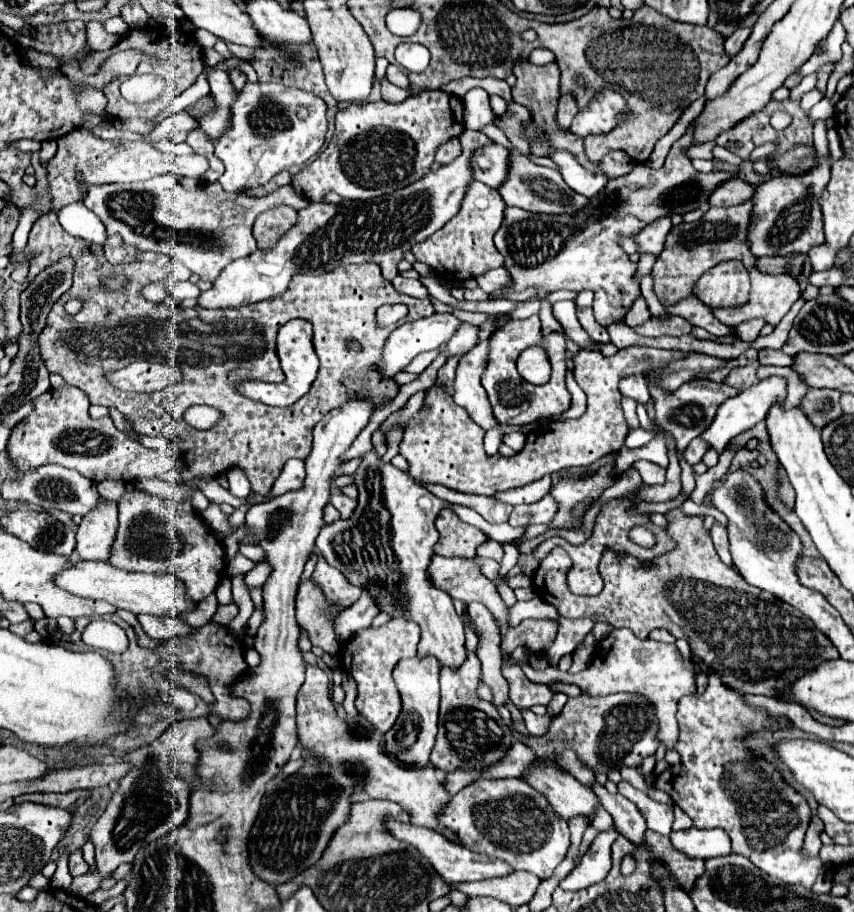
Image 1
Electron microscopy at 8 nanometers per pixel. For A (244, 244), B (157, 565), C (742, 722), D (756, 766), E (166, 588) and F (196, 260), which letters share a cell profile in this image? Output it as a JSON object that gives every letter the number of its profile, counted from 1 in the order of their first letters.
{"A":1,"B":2,"C":3,"D":3,"E":4,"F":1}

